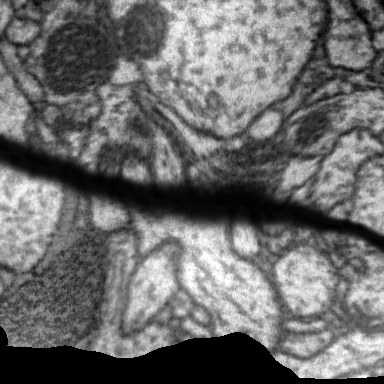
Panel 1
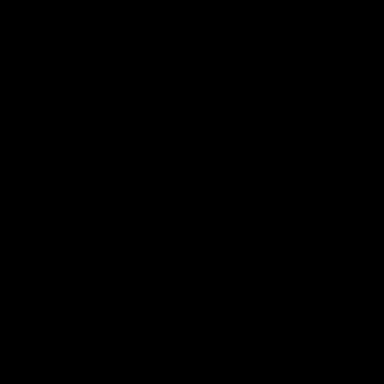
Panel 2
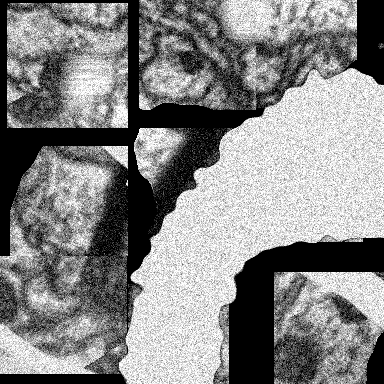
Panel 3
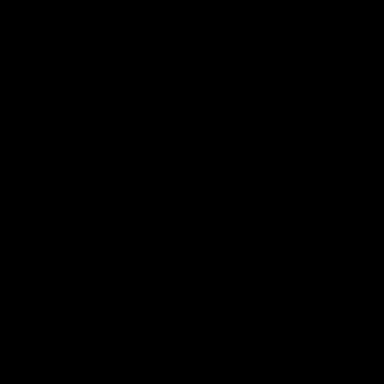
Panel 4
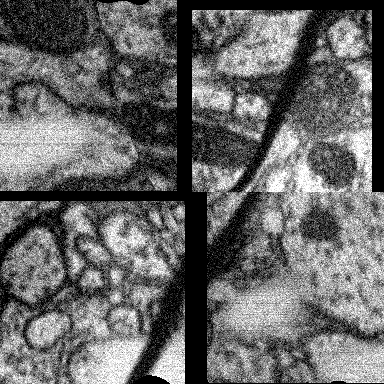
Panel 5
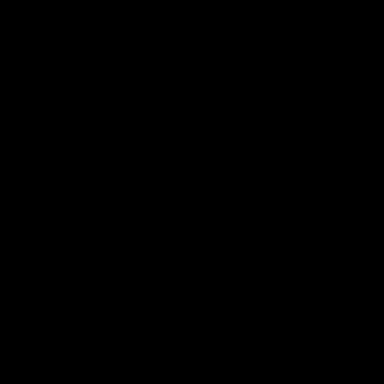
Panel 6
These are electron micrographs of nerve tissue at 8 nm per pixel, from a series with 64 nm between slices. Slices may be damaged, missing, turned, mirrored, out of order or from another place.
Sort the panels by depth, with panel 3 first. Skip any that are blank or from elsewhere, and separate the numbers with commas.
3, 5, 1

